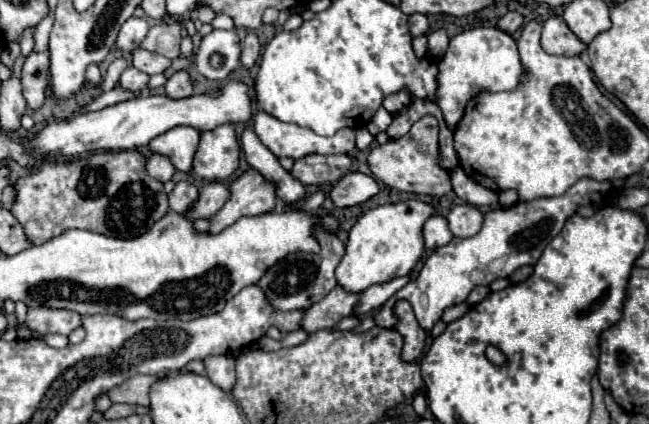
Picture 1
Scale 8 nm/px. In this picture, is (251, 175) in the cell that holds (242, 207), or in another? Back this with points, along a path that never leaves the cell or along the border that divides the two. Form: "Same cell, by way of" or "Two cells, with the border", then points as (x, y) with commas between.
Same cell, by way of (245, 191)

